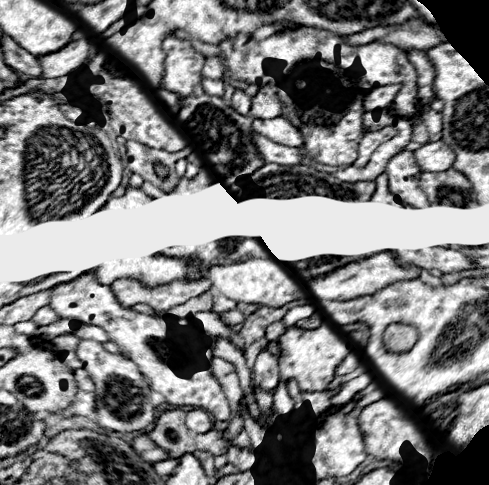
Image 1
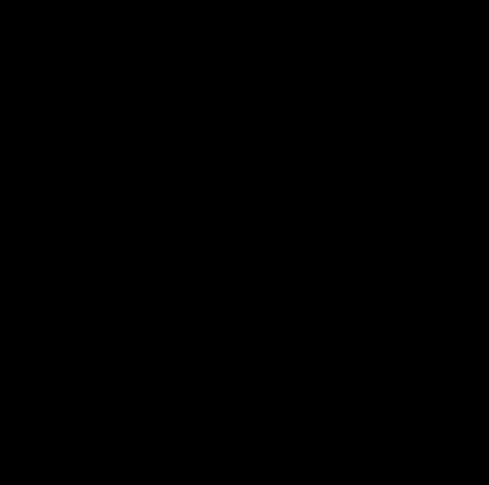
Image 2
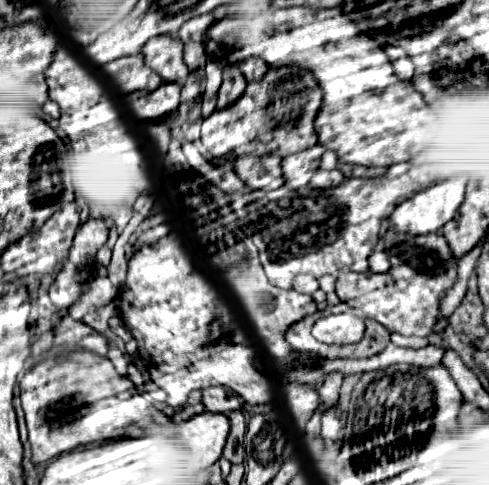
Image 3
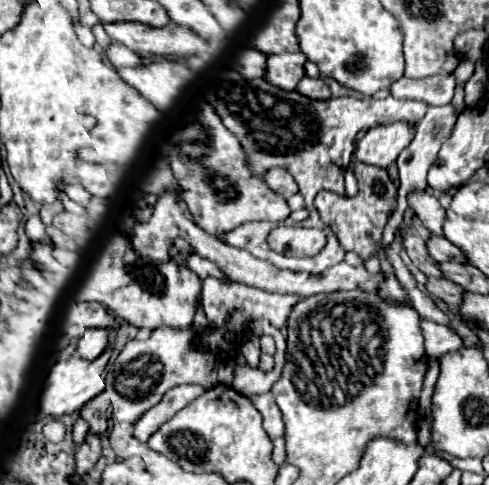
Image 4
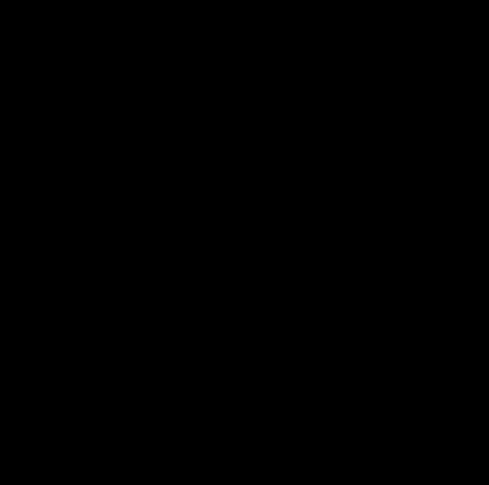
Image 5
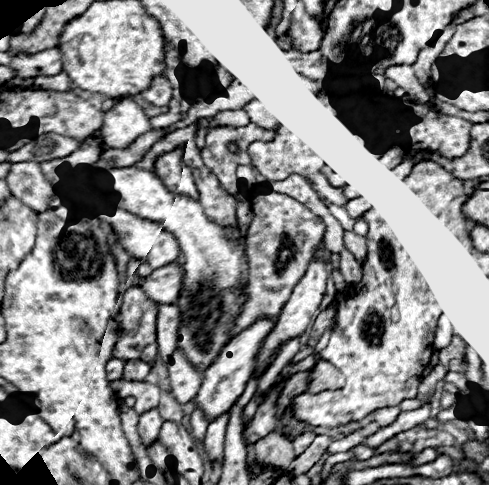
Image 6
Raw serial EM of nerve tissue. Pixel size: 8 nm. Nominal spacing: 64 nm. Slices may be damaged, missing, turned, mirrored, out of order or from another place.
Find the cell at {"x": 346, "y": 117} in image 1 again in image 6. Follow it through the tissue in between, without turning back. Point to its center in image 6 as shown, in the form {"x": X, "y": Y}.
{"x": 138, "y": 337}

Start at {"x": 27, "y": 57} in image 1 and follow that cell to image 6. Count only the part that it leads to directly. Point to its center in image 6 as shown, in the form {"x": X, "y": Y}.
{"x": 157, "y": 94}

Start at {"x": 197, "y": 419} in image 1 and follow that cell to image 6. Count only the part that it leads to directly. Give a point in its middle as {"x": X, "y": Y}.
{"x": 485, "y": 239}

